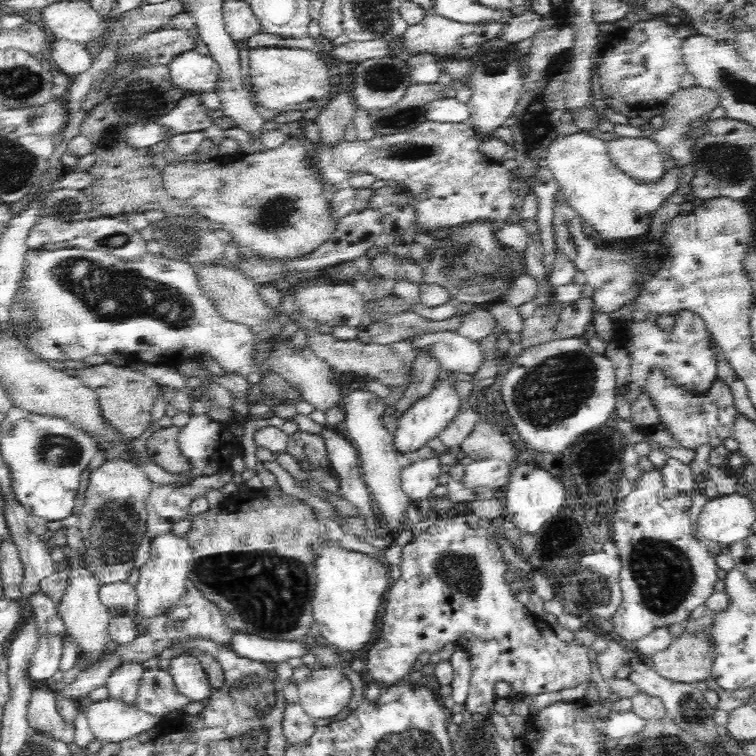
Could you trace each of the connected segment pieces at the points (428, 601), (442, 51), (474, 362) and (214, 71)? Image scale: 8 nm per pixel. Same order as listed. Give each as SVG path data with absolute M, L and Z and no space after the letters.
M457 512L451 513L448 518L441 518L436 520L433 525L430 525L418 536L414 536L413 541L401 548L401 565L399 566L402 575L397 581L393 581L390 588L390 592L386 594L385 606L382 609L384 615L380 618L382 626L380 626L380 632L374 643L367 648L367 670L374 681L381 683L384 686L396 685L401 679L405 678L411 670L418 656L423 652L435 653L439 652L441 648L444 648L446 644L454 644L457 648L467 651L470 656L470 664L472 670L472 676L470 679L469 694L464 702L465 714L468 717L471 714L483 714L487 716L493 710L496 702L495 685L500 682L508 682L512 686L512 694L514 701L524 700L524 698L530 698L530 696L538 696L538 694L544 694L547 692L560 692L566 688L574 688L582 683L589 681L592 666L590 665L590 658L588 657L587 648L581 645L576 640L572 640L570 643L558 639L558 636L552 630L550 624L546 624L540 617L532 615L526 608L526 606L518 602L516 595L512 592L510 586L505 582L504 576L507 574L508 569L503 558L503 551L500 544L497 542L496 535L499 530L492 523L489 527L476 526L474 522L468 517L463 517Z
M432 12L414 26L409 26L403 34L403 45L405 50L412 55L428 53L438 57L456 57L466 59L472 57L476 49L489 40L499 36L500 25L495 20L492 22L478 22L478 24L462 24L447 18L438 16Z
M416 332L410 336L410 342L418 354L428 354L438 360L440 372L471 374L483 364L485 354L478 342L460 336L458 332Z
M184 52L169 66L170 77L176 88L189 94L218 92L220 66L209 55Z

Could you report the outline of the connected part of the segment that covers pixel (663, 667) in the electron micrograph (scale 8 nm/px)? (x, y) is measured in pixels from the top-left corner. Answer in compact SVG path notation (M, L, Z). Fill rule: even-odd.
M712 625L708 626L708 628L704 628L704 630L700 630L700 632L696 632L696 634L687 634L684 632L681 636L674 637L674 640L668 645L668 648L655 654L649 659L649 662L652 663L660 676L672 680L673 682L684 682L686 684L699 684L704 682L706 678L711 676L711 668L717 655L715 644L709 639L711 637L711 632Z

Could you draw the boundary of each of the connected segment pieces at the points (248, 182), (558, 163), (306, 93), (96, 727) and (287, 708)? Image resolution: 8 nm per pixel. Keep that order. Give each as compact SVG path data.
M290 137L280 148L242 154L224 164L213 159L208 162L176 161L163 169L163 187L169 196L227 230L234 245L248 246L266 259L300 258L324 244L335 230L332 208L322 195L323 181L309 164L307 154L305 143Z
M581 131L570 134L570 136L558 136L551 143L543 164L554 175L559 186L559 192L566 198L568 205L576 210L583 221L589 222L593 230L604 238L604 241L612 240L612 242L614 240L632 240L632 238L642 236L649 230L654 212L676 192L681 167L681 163L678 163L668 169L658 182L640 183L626 175L612 162L611 156L608 154L608 142Z
M260 47L252 49L249 57L250 76L256 103L264 108L283 113L290 110L306 111L316 102L327 97L330 85L330 70L326 62L312 52L298 48Z
M112 698L93 702L84 714L94 739L102 744L131 739L137 734L157 730L163 719L138 710L136 705Z
M288 702L284 704L282 732L289 745L308 740L315 730L315 720L311 716L308 716L308 713L303 709L300 702Z

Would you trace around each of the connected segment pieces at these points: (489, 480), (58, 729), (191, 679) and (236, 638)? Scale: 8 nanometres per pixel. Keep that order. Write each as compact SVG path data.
M484 459L472 461L471 464L465 465L465 474L462 478L464 488L498 488L505 489L511 477L511 469L508 463L498 459Z
M34 690L28 700L27 721L31 728L49 734L67 745L74 741L75 725L66 723L56 706L52 690Z
M180 655L170 659L169 672L172 674L178 693L192 702L206 702L212 696L208 674L200 661L193 655Z
M234 630L228 640L228 648L244 659L279 663L289 658L302 657L309 647L301 641L270 640Z

